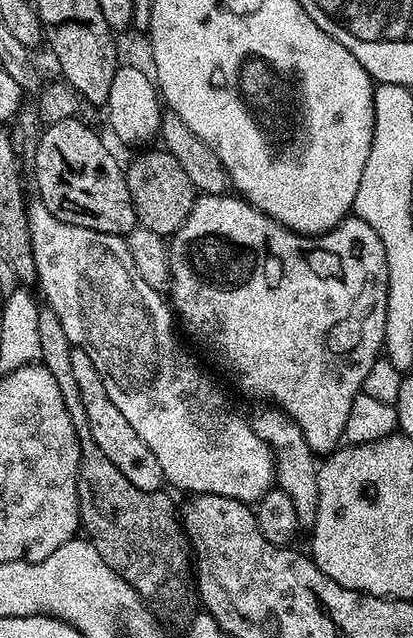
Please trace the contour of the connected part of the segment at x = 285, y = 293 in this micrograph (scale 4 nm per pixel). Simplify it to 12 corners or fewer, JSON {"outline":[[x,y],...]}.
{"outline":[[234,193],[170,235],[176,319],[326,456],[381,356],[387,261]]}

